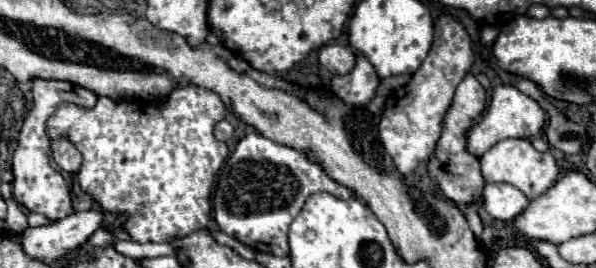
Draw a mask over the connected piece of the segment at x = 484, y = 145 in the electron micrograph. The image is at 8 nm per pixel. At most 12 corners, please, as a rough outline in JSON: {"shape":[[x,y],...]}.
{"shape":[[495,86],[465,148],[481,158],[505,138],[541,134],[545,110],[513,86]]}

